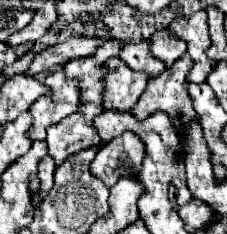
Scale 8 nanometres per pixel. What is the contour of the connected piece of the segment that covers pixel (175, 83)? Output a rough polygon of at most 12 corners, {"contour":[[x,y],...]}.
{"contour":[[184,54],[166,68],[130,114],[142,122],[166,112],[186,152],[190,122],[198,114],[184,92],[192,60]]}

